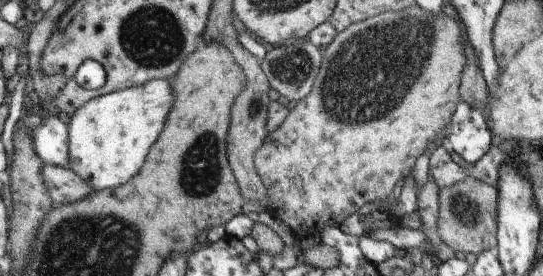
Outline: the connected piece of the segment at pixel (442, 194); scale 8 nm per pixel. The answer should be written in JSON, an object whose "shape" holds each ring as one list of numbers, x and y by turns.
{"shape":[[465,178,447,187,439,187,439,219,437,223,441,239,457,254,473,252,478,256,482,251,497,248,497,188,480,179]]}

